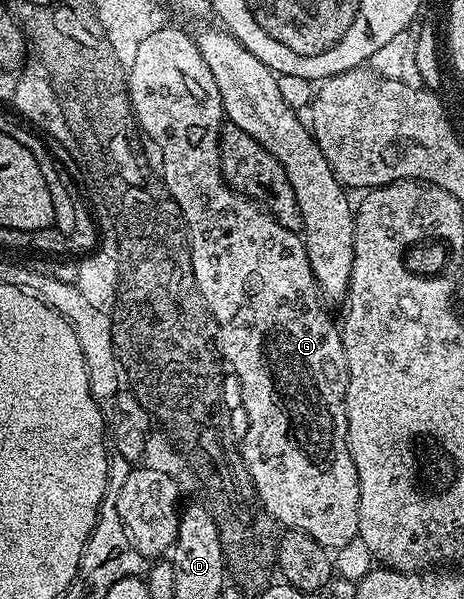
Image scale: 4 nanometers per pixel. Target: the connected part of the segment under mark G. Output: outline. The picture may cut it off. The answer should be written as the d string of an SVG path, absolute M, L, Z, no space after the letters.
M175 25L161 29L140 47L137 57L130 60L128 71L128 96L136 102L136 111L140 111L140 119L144 119L144 127L156 135L156 143L164 147L164 167L168 167L168 183L172 183L172 191L176 191L176 199L180 199L180 207L188 211L188 220L192 222L192 233L188 237L188 247L194 253L192 268L200 280L204 295L212 304L212 310L220 319L221 335L223 336L224 352L228 359L235 363L240 378L244 380L244 399L248 399L248 415L252 415L252 435L248 435L248 463L252 463L252 475L256 475L256 483L260 483L260 495L264 495L264 503L268 503L268 512L273 511L284 519L284 529L301 531L323 547L335 549L346 545L346 541L357 538L358 529L358 501L360 500L360 486L358 485L358 469L354 469L354 461L350 457L348 448L348 426L346 425L346 385L348 384L348 366L344 352L344 337L341 328L328 316L325 300L320 294L320 288L314 281L314 273L310 269L310 261L306 257L303 238L297 232L286 229L254 199L247 199L239 195L228 186L224 174L220 172L220 129L226 122L222 93L216 91L214 76L210 74L210 65L202 61L202 53L198 49L195 38L184 31L179 31Z

